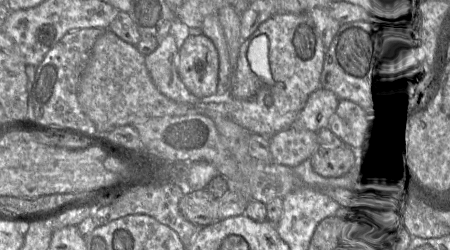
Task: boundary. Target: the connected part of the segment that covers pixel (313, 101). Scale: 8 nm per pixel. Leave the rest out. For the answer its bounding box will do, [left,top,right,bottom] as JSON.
[291,87,340,133]

